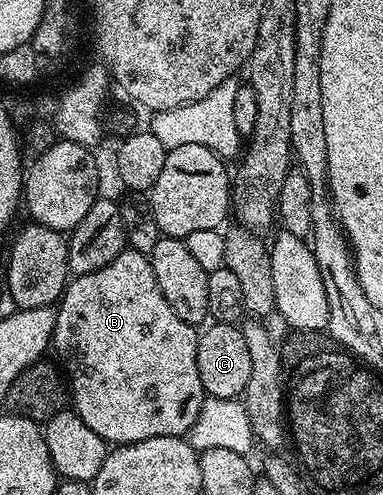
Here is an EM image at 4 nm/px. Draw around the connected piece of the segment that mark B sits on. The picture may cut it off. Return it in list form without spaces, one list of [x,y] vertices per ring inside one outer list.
[[[127,250],[112,258],[108,266],[100,266],[92,274],[74,276],[67,283],[56,305],[52,348],[58,351],[57,359],[68,381],[73,411],[107,445],[117,446],[144,442],[148,438],[187,435],[207,398],[200,382],[200,366],[196,366],[198,337],[195,325],[180,318],[161,293],[151,257],[144,252]]]

